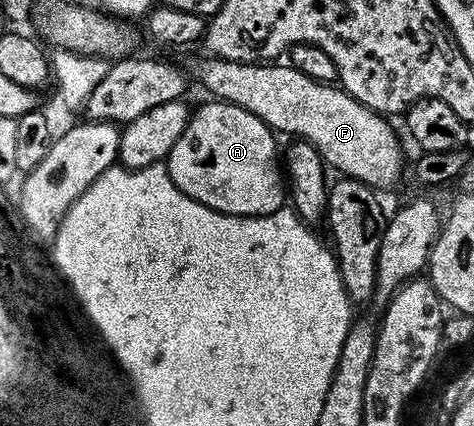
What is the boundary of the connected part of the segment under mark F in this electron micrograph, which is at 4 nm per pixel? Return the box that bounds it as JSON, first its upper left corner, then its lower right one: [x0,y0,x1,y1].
[198,58,402,190]

